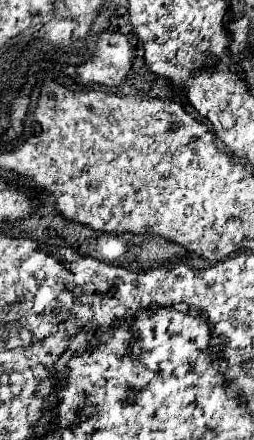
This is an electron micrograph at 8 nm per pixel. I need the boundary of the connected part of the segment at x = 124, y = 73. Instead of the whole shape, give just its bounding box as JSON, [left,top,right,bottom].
[79,33,135,87]

